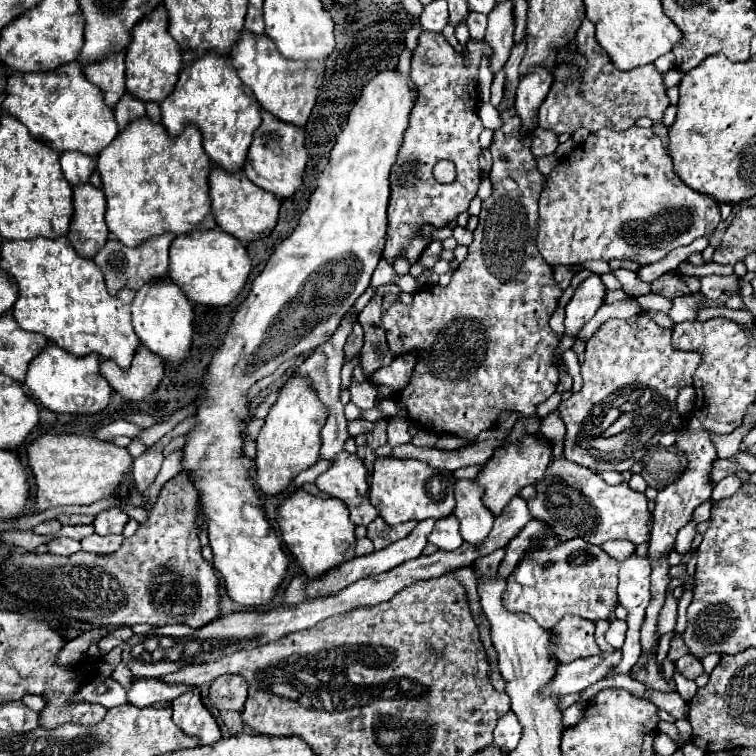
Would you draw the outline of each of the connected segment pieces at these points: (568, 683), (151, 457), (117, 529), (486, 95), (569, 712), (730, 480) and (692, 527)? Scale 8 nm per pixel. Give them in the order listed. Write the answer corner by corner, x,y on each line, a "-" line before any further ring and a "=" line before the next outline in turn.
620,650
602,652
602,656
580,658
568,664
558,664
552,680
540,688
540,698
562,698
566,694
576,694
590,684
602,680
614,664
622,658
=
148,448
148,452
144,452
140,458
134,460
134,482
140,492
144,492
146,486
154,482
162,466
162,460
164,456
162,456
162,450
158,448
=
108,508
94,516
94,528
96,534
122,534
124,526
128,522
128,514
122,508
=
483,58
481,60
481,64
478,72
478,92
480,94
481,101
490,102
490,88
493,79
493,74
489,67
489,60
487,58
=
576,702
572,706
563,711
563,723
566,727
573,726
584,717
584,709
587,704
585,702
=
726,476
724,480
720,480
716,486
714,486
714,490
712,490
712,500
714,502
720,502
720,500
724,500
724,498
730,498
730,496
734,496
736,494
736,490
740,488
740,484
742,484
742,480
738,478
738,476
=
690,520
690,522
686,524
686,528
678,530
678,538
676,538
676,544
674,544
676,552
680,552
680,554
688,554
694,536
696,536
696,522

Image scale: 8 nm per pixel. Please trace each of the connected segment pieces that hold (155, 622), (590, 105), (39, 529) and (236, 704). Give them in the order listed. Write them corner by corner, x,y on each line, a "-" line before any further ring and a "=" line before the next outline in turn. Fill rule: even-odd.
178,474
168,480
150,512
146,524
140,524
136,534
126,538
122,546
112,554
88,554
76,552
72,556
54,556
54,554
14,554
2,566
8,592
14,592
26,602
40,604
50,610
58,610
68,618
90,622
94,626
166,626
166,624
186,624
190,628
202,628
212,620
220,618
220,594
218,578
214,568
202,558
198,530
194,526
198,510
198,494
190,484
188,474
=
584,18
568,52
566,48
558,52
554,82
538,110
538,126
544,130
552,130
554,134
572,132
580,126
590,132
596,132
600,128
626,130
634,126
638,118
648,116
654,120
654,132
660,134
664,146
668,146
668,128
660,126
666,106
668,96
662,84
662,74
654,68
654,64
646,64
628,72
614,68
614,64
610,62
606,52
602,52
600,44
594,38
594,24
=
48,520
48,522
42,522
42,524
34,526
32,532
34,532
34,534
42,534
42,536
52,536
52,534
56,534
60,528
62,528
62,524
60,524
58,520
=
240,674
218,676
210,684
210,704
218,710
236,710
240,712
246,702
248,682

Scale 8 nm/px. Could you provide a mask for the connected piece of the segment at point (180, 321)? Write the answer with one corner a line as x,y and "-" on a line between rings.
166,278
144,284
132,300
132,326
140,342
168,362
180,364
188,356
192,342
192,320
192,302
186,298
182,288
178,288

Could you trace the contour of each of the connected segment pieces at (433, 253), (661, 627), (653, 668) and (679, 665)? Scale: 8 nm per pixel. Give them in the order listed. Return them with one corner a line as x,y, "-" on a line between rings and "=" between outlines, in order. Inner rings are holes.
430,242
426,246
426,250
420,254
420,258
416,260
416,264
422,266
422,268
432,268
434,262
440,258
440,252
442,252
442,244
440,242
=
672,578
672,584
670,584
670,596
666,596
666,604
662,608
662,616
658,618
658,634
666,634
670,630
674,630
676,626
676,606
678,606
678,600
672,596
672,590
680,586
680,580
=
656,658
654,660
648,660
648,668
640,670
640,668
632,668
632,674
630,674
634,680
640,680
642,684
650,686
650,688
658,688
658,690
664,690
664,692
670,692
672,686
668,686
668,682
664,680
662,672
658,670
658,664
656,664
=
682,656
678,662
674,662
674,666
680,674
684,674
690,680
694,680
698,674
702,674
702,664
694,656

